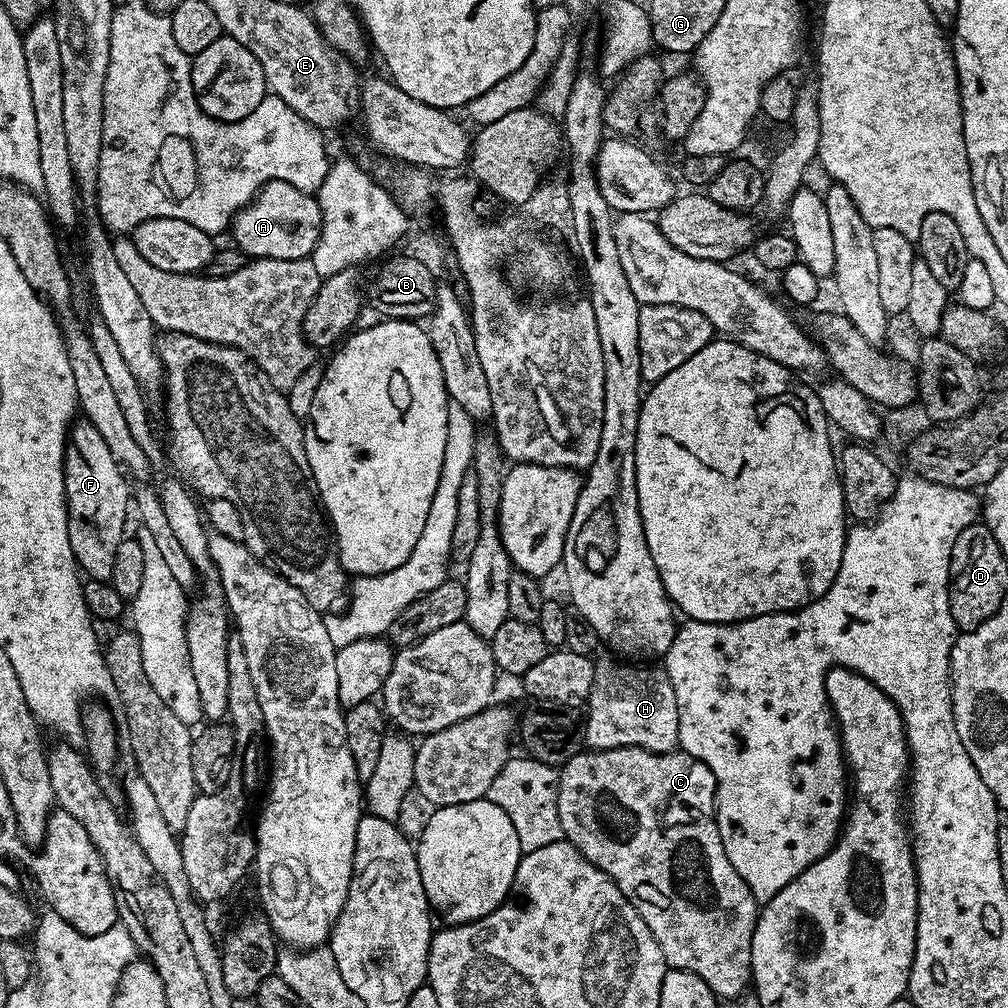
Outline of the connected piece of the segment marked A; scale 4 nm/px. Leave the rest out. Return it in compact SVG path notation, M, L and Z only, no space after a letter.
M272 179L263 185L255 198L246 207L236 213L230 225L233 245L243 251L248 258L294 260L307 258L311 255L318 238L321 237L322 212L319 201L308 192L300 191L297 187L281 179Z

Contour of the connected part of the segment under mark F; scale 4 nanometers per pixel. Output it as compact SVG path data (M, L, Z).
M76 422L71 425L68 434L68 447L64 450L64 493L68 503L68 537L70 550L76 559L76 567L89 580L111 581L114 574L114 554L118 551L118 542L126 538L124 527L130 516L130 488L125 469L110 454L110 446L102 442L102 434L94 430L87 422Z

